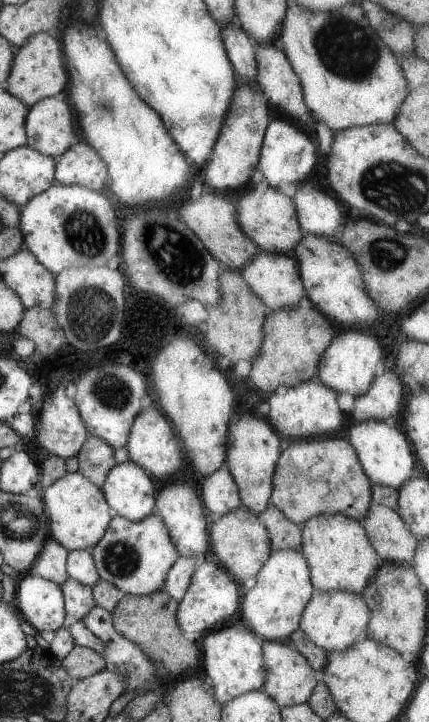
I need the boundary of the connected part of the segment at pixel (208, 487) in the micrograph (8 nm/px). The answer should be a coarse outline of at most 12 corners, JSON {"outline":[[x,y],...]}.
{"outline":[[226,465],[200,489],[206,510],[224,516],[243,506]]}

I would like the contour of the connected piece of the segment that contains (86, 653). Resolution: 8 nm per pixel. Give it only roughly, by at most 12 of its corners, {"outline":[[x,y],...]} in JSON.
{"outline":[[74,646],[61,662],[77,681],[106,668],[100,653]]}

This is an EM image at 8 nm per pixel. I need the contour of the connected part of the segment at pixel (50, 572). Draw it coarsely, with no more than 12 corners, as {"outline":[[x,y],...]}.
{"outline":[[49,538],[30,574],[56,584],[66,582],[67,556],[60,542]]}

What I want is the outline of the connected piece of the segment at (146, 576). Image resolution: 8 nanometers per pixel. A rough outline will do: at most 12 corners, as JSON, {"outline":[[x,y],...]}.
{"outline":[[157,513],[112,517],[89,551],[125,595],[163,590],[180,558]]}

